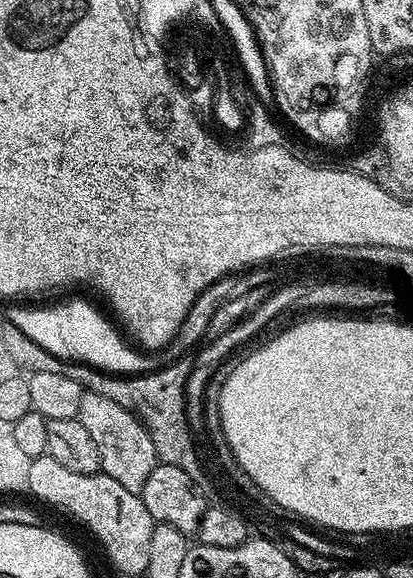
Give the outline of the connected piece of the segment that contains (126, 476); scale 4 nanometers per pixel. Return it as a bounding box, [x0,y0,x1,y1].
[77,392,159,495]

